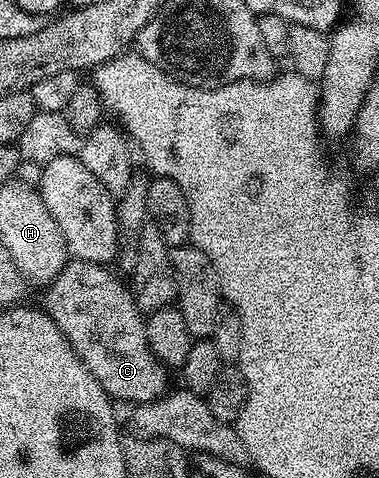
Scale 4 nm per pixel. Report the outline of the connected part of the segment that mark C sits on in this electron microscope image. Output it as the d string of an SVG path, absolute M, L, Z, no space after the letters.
M72 258L63 266L57 278L46 284L44 291L47 292L43 295L43 303L41 302L42 310L55 322L57 329L61 329L85 369L89 369L89 373L97 377L101 389L105 389L112 400L124 399L125 402L131 403L130 405L138 405L153 402L168 393L169 371L149 349L149 341L145 335L144 312L136 305L130 286L110 266Z

